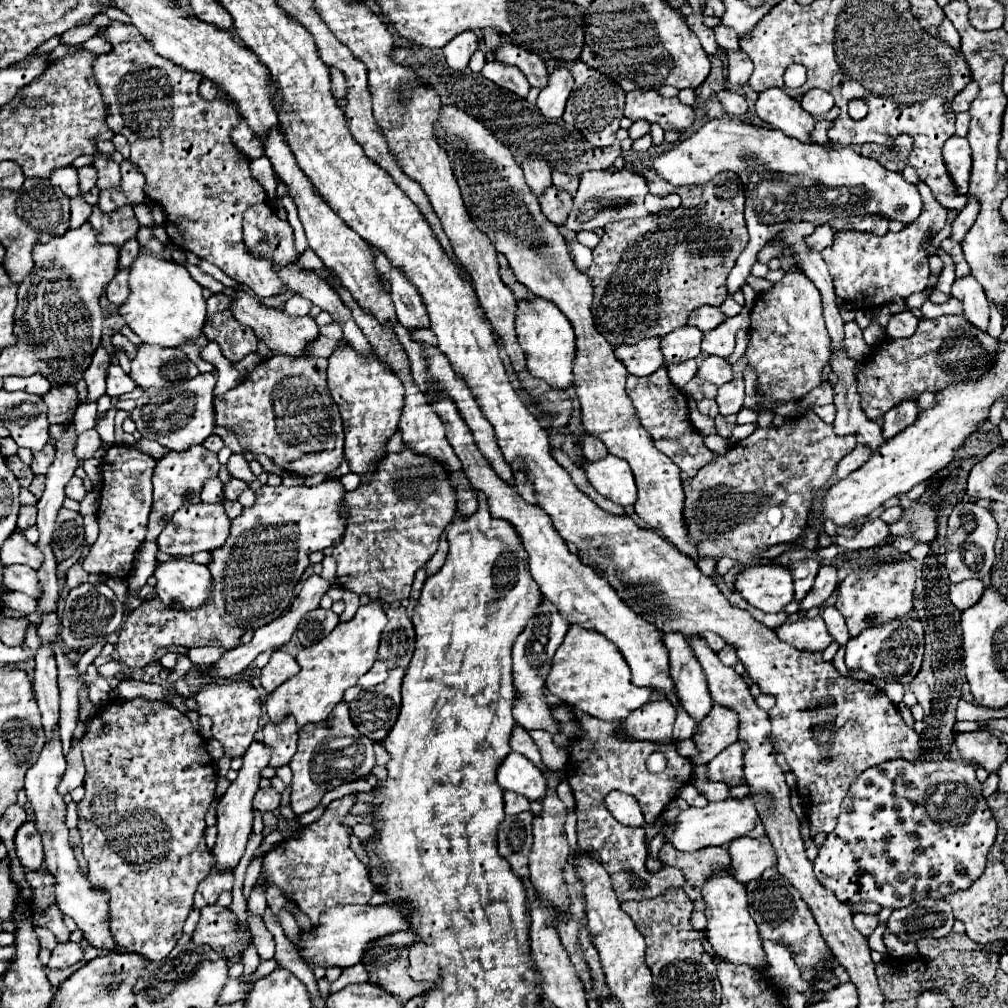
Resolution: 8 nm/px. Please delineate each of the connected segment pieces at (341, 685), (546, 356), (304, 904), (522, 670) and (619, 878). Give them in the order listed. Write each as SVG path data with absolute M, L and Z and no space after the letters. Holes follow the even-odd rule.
M370 602L360 606L356 616L350 622L342 622L336 626L324 640L316 646L300 650L296 662L300 664L300 672L278 686L266 698L266 712L274 724L284 720L286 716L294 716L296 724L304 728L306 724L318 724L328 718L338 702L342 702L344 692L364 676L378 656L380 634L386 626L386 614L380 602Z
M538 296L516 300L516 336L526 354L528 372L534 378L546 380L552 388L572 386L572 360L576 350L574 328L550 300Z
M354 794L334 800L318 822L300 830L298 840L284 840L262 858L262 866L268 874L264 890L268 886L278 886L286 898L296 902L296 906L312 920L312 924L318 924L320 914L332 906L368 904L374 894L368 868L360 860L354 860L354 852L350 850L350 828L340 824L354 802Z
M542 598L534 618L526 624L522 634L514 640L512 648L512 660L514 660L514 688L516 688L516 700L514 700L514 720L526 728L526 730L546 730L550 734L560 732L560 722L552 718L552 712L546 704L546 676L552 666L552 656L556 648L562 644L570 624L558 614L556 606L552 602L546 602Z
M574 710L580 726L582 726L582 738L574 742L572 756L568 760L568 782L572 786L574 798L576 798L576 814L578 814L578 846L586 854L592 854L602 862L606 872L612 878L612 886L618 894L620 902L626 900L642 900L642 898L654 898L662 894L668 888L682 888L684 876L676 868L662 868L656 874L650 874L646 870L646 838L644 828L630 828L620 824L610 810L604 804L604 796L612 790L620 790L626 794L632 794L646 818L648 824L656 822L656 818L662 814L664 806L678 794L678 788L682 784L690 782L690 774L694 770L692 762L676 752L676 744L654 744L654 742L634 742L626 740L616 732L614 722L604 722L598 718L592 718L580 710ZM652 752L662 752L666 756L666 768L660 774L652 774L646 768L646 760ZM630 876L640 876L636 886L636 880Z

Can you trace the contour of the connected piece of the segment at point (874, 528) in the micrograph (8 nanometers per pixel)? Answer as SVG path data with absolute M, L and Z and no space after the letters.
M880 518L864 522L862 530L854 538L844 538L844 536L837 534L836 526L832 521L826 521L824 525L826 533L836 540L838 546L842 546L848 552L850 550L866 550L866 548L884 546L886 538L888 538L888 524L882 522Z

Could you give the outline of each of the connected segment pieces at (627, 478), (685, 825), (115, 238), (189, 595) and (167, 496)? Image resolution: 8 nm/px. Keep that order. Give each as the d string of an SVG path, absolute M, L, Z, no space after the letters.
M604 456L596 462L584 458L584 474L598 494L620 506L632 506L636 502L636 484L626 460L616 456Z
M746 796L744 800L728 798L722 802L712 802L706 808L688 808L678 814L674 826L664 826L664 840L670 842L680 852L696 852L706 846L728 846L732 840L748 834L758 822L758 814L754 808L754 798Z
M94 206L88 222L100 232L98 242L114 246L122 246L128 238L134 238L140 226L132 206L122 206L122 210L114 210L114 214L102 214L102 210Z
M168 560L154 570L156 594L170 606L180 610L194 610L206 604L212 594L210 570L196 562Z
M192 446L186 452L168 452L162 460L158 460L158 466L154 470L154 502L152 502L152 510L150 510L150 520L148 520L148 532L146 532L146 540L148 542L156 542L158 534L164 530L164 526L170 522L172 514L184 506L184 504L198 504L200 502L200 490L202 490L202 482L206 478L216 476L220 470L218 458L214 452L206 450L204 446Z

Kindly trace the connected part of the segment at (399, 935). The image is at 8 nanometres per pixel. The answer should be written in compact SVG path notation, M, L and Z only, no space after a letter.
M394 932L388 936L382 936L374 942L370 942L370 946L366 946L366 954L362 956L362 964L368 970L370 982L382 986L386 992L398 996L402 1002L410 1000L412 996L424 994L430 986L428 984L416 984L410 976L408 976L408 950L412 944L412 932Z

